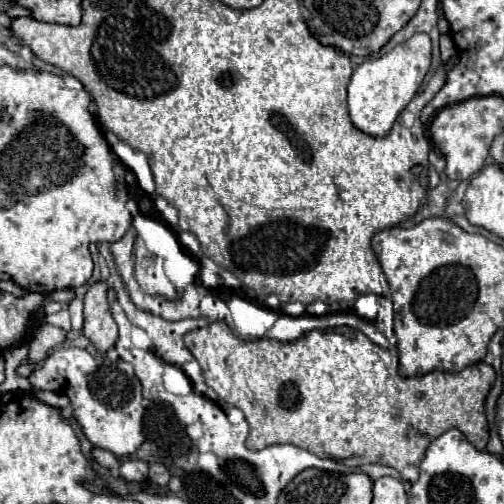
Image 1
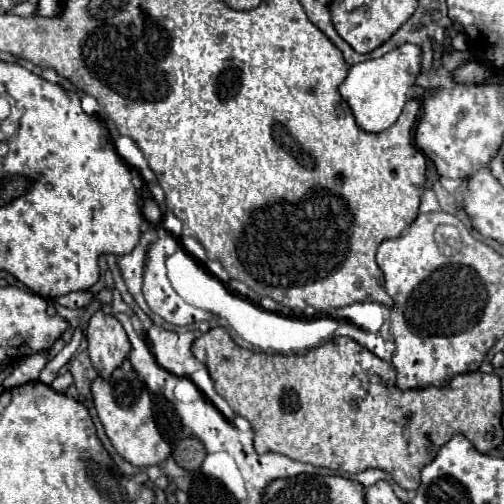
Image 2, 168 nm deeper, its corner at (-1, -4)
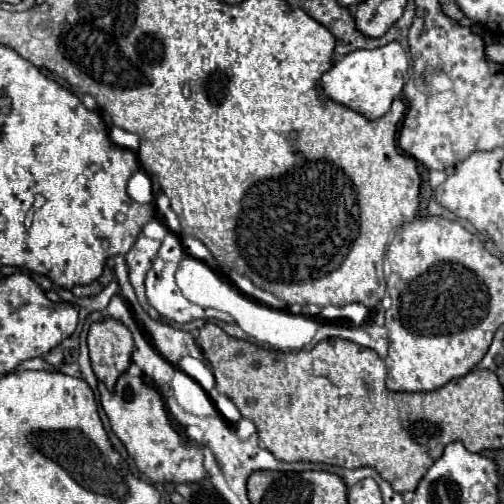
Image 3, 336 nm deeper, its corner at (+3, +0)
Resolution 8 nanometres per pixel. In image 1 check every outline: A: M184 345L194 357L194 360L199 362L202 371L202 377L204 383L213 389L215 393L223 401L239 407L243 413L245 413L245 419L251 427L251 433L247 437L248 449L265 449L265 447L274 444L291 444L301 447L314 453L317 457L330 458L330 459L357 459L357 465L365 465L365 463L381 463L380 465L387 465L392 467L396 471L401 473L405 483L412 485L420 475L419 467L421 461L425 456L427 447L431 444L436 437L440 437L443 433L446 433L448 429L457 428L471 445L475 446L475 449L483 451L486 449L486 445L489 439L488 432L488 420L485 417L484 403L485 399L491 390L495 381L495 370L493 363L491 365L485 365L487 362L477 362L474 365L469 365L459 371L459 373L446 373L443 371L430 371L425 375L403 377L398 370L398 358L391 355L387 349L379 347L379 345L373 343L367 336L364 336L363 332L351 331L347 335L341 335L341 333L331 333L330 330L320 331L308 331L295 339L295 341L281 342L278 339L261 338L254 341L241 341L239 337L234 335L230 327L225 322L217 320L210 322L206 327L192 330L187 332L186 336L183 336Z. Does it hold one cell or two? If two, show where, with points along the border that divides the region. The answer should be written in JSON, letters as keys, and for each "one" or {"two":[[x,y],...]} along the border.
{"A":"one"}

